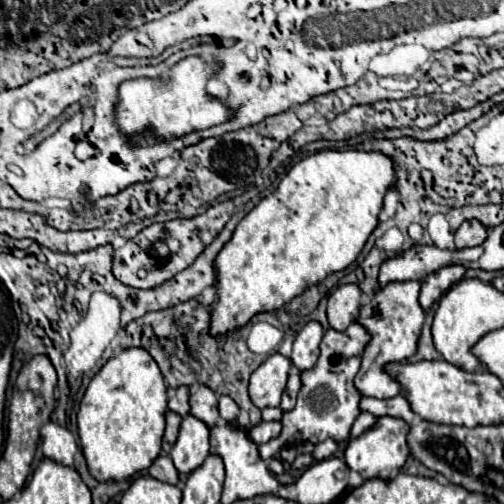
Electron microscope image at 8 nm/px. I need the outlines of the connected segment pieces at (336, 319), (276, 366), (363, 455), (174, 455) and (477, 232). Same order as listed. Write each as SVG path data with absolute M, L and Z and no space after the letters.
M340 285L328 297L328 323L336 331L346 331L348 325L358 315L358 305L362 303L362 293L358 285Z
M274 353L252 373L248 393L258 409L280 405L280 397L286 387L290 367L292 363L288 357Z
M380 417L378 425L374 429L370 429L368 433L364 433L358 439L352 439L348 443L346 449L346 465L354 471L358 471L364 479L372 479L372 477L382 477L382 479L390 479L390 475L398 473L402 469L402 465L408 459L408 449L406 449L406 433L408 433L408 425L402 419L394 419L394 417Z
M186 415L180 425L180 435L170 451L170 459L178 473L188 475L196 471L208 457L208 433L210 429L202 425L194 415Z
M464 221L454 231L454 245L456 245L456 249L480 245L486 239L486 233L488 233L488 229L484 225L478 225L478 221Z

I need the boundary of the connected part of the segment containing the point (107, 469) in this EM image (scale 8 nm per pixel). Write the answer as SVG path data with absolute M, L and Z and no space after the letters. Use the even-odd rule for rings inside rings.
M124 349L94 375L78 411L78 435L92 477L100 483L126 481L160 455L166 413L166 385L146 349Z

